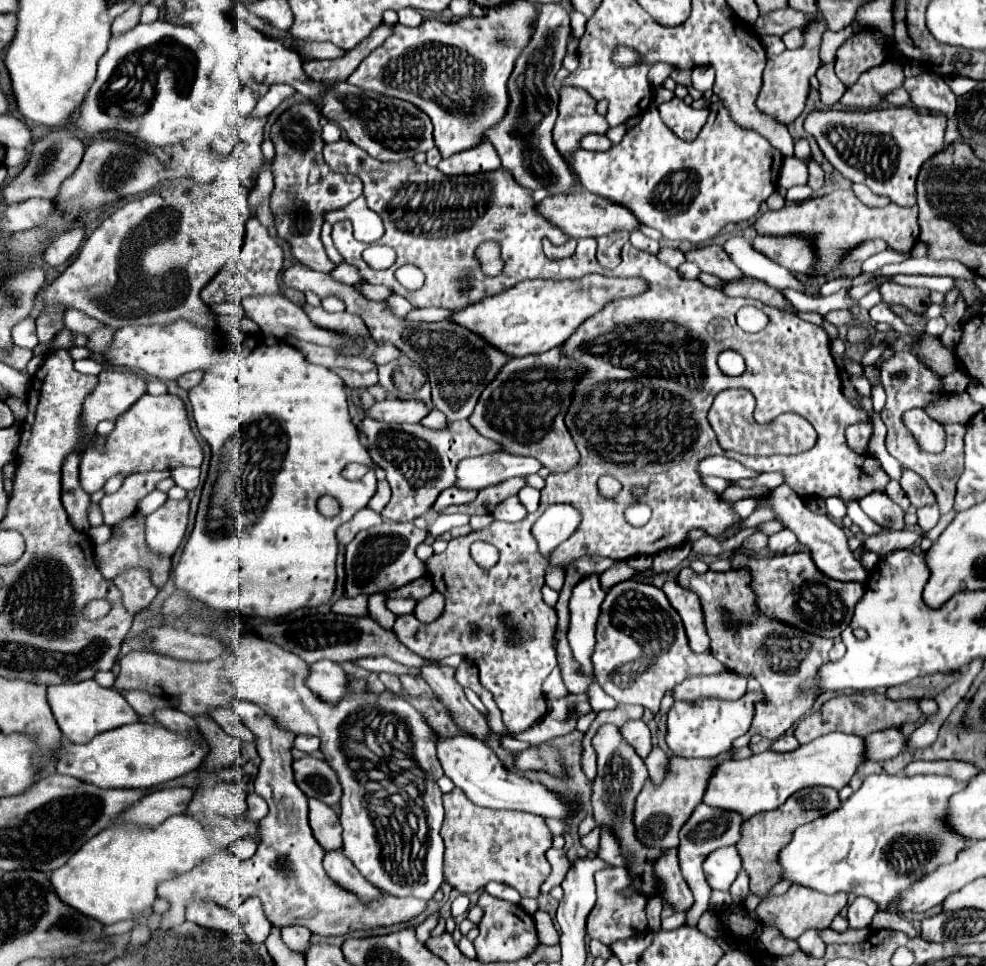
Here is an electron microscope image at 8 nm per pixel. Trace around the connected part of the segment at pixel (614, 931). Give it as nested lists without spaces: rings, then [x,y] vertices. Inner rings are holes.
[[[604,868],[596,872],[598,900],[592,912],[588,914],[588,922],[586,922],[586,932],[590,938],[610,946],[616,940],[624,940],[640,932],[646,932],[648,926],[646,926],[646,914],[644,914],[644,896],[624,896],[622,890],[626,886],[628,886],[626,868]]]

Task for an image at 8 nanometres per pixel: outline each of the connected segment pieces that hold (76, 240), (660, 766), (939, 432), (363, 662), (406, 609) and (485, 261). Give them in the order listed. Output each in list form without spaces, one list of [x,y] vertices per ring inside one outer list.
[[[80,228],[76,230],[68,230],[64,234],[60,234],[58,238],[52,240],[52,244],[46,248],[42,260],[48,264],[48,266],[60,266],[64,264],[82,244],[82,238],[84,238],[84,232]]]
[[[654,746],[652,748],[652,754],[646,758],[646,768],[650,770],[652,782],[658,782],[660,778],[664,778],[666,764],[668,764],[668,756],[658,746]]]
[[[914,408],[914,410],[904,412],[902,424],[908,428],[908,432],[912,434],[912,438],[916,440],[916,444],[922,452],[938,454],[944,450],[946,432],[940,424],[936,424],[936,420],[930,420],[924,410]]]
[[[366,657],[354,660],[356,666],[366,668],[368,672],[388,672],[388,674],[420,674],[418,668],[404,668],[402,664],[396,664],[394,660],[388,660],[388,657]]]
[[[400,598],[400,600],[386,600],[386,606],[388,606],[390,612],[394,612],[396,616],[400,616],[400,614],[410,614],[412,608],[416,606],[416,602]]]
[[[482,244],[478,248],[478,260],[484,274],[490,274],[490,276],[500,274],[502,264],[500,264],[500,250],[496,248],[496,244]]]

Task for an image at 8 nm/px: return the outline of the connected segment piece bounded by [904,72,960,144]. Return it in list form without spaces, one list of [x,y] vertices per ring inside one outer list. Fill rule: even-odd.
[[[920,72],[912,78],[906,78],[904,82],[906,92],[910,94],[910,102],[916,108],[924,110],[938,110],[944,116],[948,116],[948,128],[946,128],[946,138],[944,144],[952,144],[960,140],[958,134],[958,124],[956,124],[956,96],[948,88],[942,76],[932,74],[932,72]]]

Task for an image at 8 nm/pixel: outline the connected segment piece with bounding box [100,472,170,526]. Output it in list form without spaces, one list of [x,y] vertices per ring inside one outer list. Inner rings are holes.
[[[144,472],[136,476],[128,476],[118,492],[104,496],[100,500],[100,508],[104,514],[104,522],[108,526],[116,526],[128,516],[134,516],[138,510],[138,502],[150,494],[156,484],[164,478],[170,478],[170,472]]]

